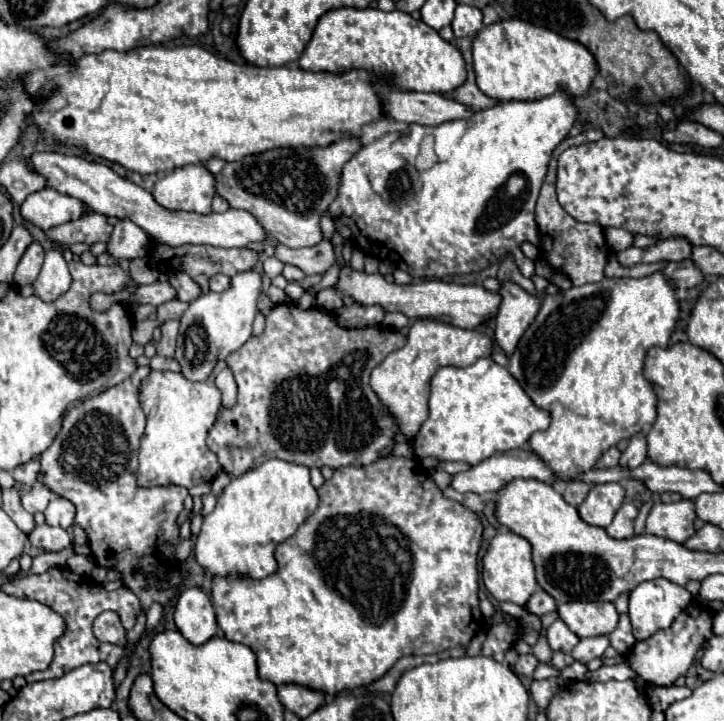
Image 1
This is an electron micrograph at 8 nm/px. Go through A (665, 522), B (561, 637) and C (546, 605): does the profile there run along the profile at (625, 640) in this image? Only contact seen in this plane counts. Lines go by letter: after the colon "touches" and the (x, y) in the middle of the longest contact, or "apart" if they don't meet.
A: apart
B: apart
C: apart

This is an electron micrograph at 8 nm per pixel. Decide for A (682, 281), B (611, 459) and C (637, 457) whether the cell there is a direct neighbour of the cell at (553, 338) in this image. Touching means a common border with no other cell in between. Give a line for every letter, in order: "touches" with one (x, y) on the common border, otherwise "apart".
A: touches (670, 281)
B: touches (603, 453)
C: touches (636, 434)

